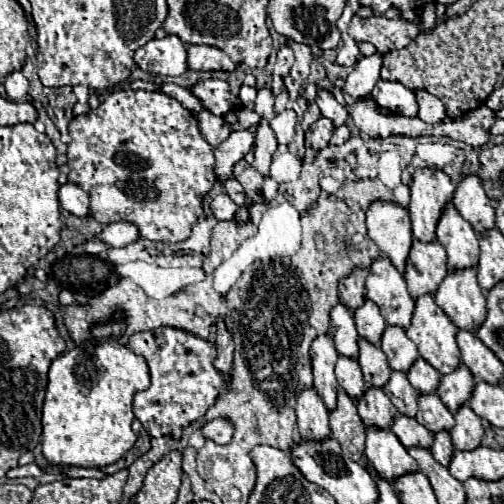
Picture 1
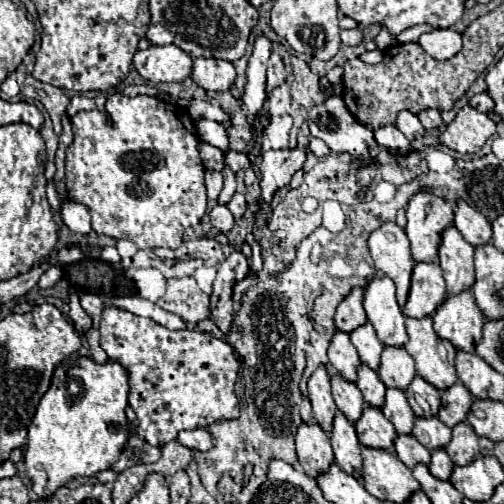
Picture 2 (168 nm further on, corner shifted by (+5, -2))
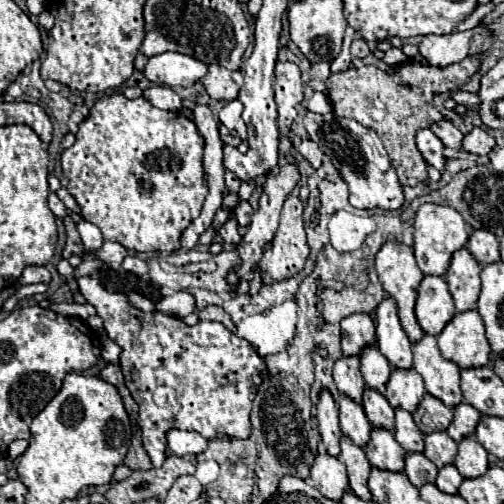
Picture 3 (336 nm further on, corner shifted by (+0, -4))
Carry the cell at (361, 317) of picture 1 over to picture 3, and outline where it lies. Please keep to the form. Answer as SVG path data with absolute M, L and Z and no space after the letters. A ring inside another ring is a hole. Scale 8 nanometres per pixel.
M369 344L361 350L361 374L365 378L365 384L369 388L377 388L379 392L385 392L385 384L389 380L391 364L389 360L381 354L377 344Z

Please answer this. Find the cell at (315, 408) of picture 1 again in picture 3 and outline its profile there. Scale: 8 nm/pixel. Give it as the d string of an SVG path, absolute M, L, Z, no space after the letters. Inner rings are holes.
M317 452L311 466L309 484L315 486L323 496L329 496L331 500L339 502L343 492L349 490L345 464L327 452Z

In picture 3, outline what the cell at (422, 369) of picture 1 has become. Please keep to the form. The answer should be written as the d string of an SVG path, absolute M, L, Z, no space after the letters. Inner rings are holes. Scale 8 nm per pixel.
M425 394L423 400L419 402L417 410L413 412L413 420L423 434L429 434L435 430L445 430L453 420L453 408L445 406L439 398Z

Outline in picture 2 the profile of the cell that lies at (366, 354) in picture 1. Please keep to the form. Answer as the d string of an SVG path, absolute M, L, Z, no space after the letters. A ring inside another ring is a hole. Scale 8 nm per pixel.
M360 366L358 370L358 382L356 386L360 388L366 404L382 408L384 406L384 394L386 394L386 386L382 384L382 380L378 378L378 374L374 370L370 370L368 366Z

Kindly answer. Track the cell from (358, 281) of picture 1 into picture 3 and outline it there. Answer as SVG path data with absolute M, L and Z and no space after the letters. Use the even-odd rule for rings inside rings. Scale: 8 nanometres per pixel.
M353 314L341 320L341 344L343 354L359 354L365 344L375 342L375 324L369 314Z

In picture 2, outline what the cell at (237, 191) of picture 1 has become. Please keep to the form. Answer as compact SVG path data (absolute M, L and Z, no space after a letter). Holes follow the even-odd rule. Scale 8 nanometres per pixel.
M236 192L236 194L234 194L234 198L230 200L228 208L230 208L230 212L234 214L234 218L236 218L236 220L240 220L240 218L244 216L244 212L246 212L246 200L244 200L244 196Z

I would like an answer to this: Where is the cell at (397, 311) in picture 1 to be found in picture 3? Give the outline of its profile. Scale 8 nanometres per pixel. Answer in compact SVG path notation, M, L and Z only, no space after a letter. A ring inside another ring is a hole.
M385 298L375 310L377 344L393 368L411 368L411 340L407 338L393 298Z

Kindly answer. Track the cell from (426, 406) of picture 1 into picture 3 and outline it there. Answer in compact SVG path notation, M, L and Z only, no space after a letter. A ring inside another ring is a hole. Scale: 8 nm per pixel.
M431 432L425 436L425 456L429 456L429 460L433 460L437 464L437 468L451 464L455 454L457 454L457 444L455 440L445 432Z

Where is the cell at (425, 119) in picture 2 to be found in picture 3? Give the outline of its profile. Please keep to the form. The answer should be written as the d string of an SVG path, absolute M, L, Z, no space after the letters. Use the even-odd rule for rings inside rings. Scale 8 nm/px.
M439 120L431 126L433 134L451 150L461 150L461 140L463 140L463 132L459 128L455 128L449 120Z

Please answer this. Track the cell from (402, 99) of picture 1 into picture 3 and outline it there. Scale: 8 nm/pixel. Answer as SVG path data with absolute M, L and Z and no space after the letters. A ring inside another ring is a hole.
M421 128L417 130L415 134L415 140L417 140L417 148L419 152L423 154L423 158L437 170L443 172L443 166L445 166L445 156L443 156L443 142L429 130L429 128Z

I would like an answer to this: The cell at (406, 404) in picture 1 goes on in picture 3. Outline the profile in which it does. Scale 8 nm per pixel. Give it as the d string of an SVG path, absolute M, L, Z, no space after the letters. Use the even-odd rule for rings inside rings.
M395 408L395 438L407 452L423 452L423 434L413 422L411 412Z

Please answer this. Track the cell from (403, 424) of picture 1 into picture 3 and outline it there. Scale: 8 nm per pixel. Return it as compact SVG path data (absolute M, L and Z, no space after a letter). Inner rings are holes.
M407 452L405 456L405 474L413 486L421 488L421 484L435 482L437 466L425 458L421 452Z

